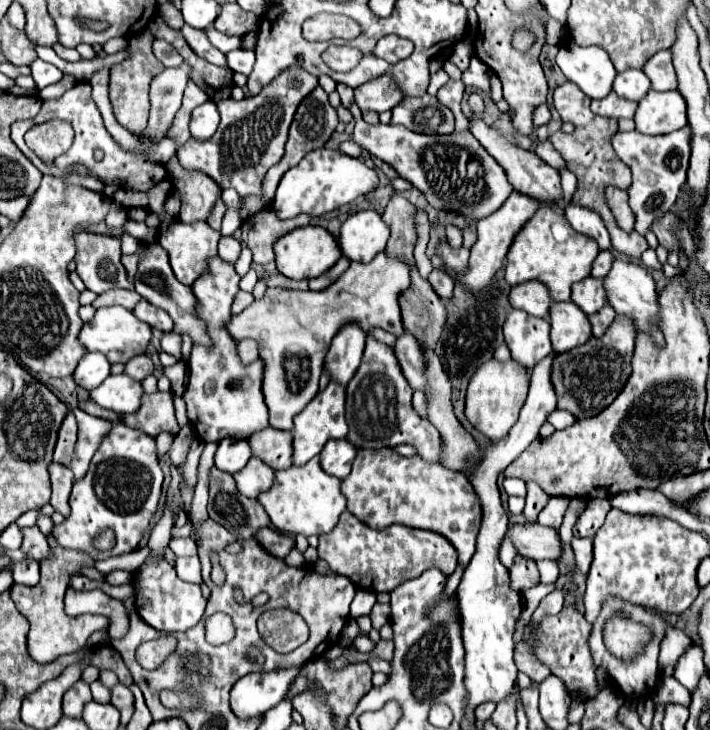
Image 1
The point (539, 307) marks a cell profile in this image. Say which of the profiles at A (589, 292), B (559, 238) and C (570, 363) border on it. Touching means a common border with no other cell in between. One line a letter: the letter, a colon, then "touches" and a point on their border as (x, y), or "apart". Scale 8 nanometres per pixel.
A: apart
B: touches (538, 281)
C: apart

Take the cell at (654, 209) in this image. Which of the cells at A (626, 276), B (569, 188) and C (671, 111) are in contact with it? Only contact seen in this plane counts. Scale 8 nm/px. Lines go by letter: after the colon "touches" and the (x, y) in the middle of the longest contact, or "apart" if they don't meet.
A: apart
B: apart
C: touches (658, 134)

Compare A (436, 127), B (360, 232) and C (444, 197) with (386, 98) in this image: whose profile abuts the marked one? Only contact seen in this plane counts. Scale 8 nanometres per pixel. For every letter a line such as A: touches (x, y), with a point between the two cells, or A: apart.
A: touches (397, 103)
B: apart
C: touches (358, 106)

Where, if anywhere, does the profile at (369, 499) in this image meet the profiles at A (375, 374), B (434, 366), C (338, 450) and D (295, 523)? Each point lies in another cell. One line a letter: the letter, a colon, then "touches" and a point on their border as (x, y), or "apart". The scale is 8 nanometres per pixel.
A: touches (376, 448)
B: touches (454, 469)
C: touches (351, 466)
D: touches (343, 494)

